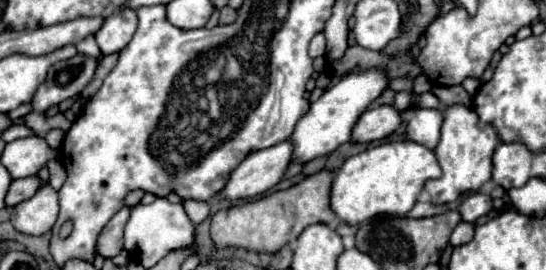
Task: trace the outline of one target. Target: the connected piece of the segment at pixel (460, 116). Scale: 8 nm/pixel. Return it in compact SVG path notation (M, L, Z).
M453 105L447 107L443 115L445 121L441 127L441 141L435 147L435 155L443 169L443 175L439 179L431 179L425 183L425 191L429 193L431 203L435 205L451 203L467 191L479 191L479 187L491 179L491 171L493 171L491 157L499 143L495 129L491 125L481 123L473 109L465 105Z

